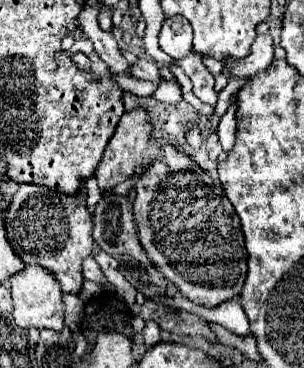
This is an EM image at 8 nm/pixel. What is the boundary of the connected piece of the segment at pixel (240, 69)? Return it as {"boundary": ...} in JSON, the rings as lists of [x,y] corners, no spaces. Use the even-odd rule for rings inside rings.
{"boundary":[[[260,35],[252,43],[252,53],[240,61],[230,61],[226,69],[234,77],[252,77],[260,71],[264,71],[274,59],[274,49],[272,49],[272,37],[270,35]]]}

